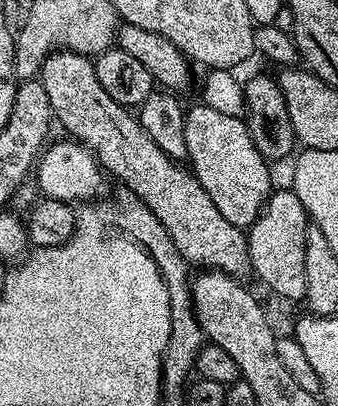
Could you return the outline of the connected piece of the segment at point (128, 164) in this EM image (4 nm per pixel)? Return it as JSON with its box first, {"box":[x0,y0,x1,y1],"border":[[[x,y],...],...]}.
{"box":[39,52,250,275],"border":[[[52,52],[41,65],[39,80],[43,91],[47,91],[56,124],[61,124],[72,140],[80,141],[92,151],[106,174],[121,177],[122,183],[129,188],[126,190],[163,223],[184,261],[190,266],[201,265],[197,267],[205,271],[230,275],[250,272],[249,238],[242,226],[230,223],[219,207],[211,203],[211,195],[203,191],[203,183],[199,183],[192,168],[159,151],[155,139],[147,135],[140,120],[103,91],[103,83],[99,83],[93,61],[88,56]]]}

